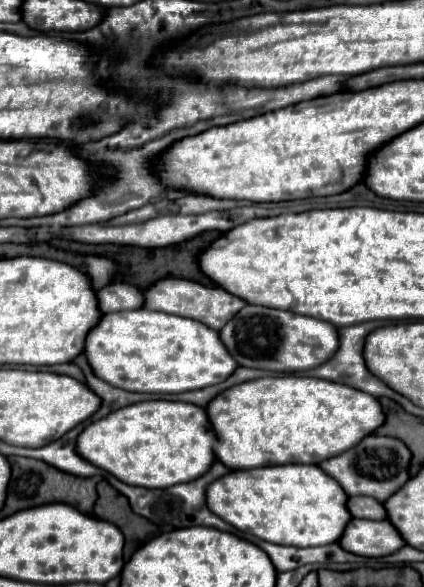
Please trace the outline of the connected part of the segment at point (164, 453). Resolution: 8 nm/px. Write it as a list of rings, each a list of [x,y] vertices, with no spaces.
[[[152,400],[120,408],[92,422],[78,436],[78,454],[132,486],[166,488],[192,482],[214,464],[216,432],[204,408],[188,402]]]

